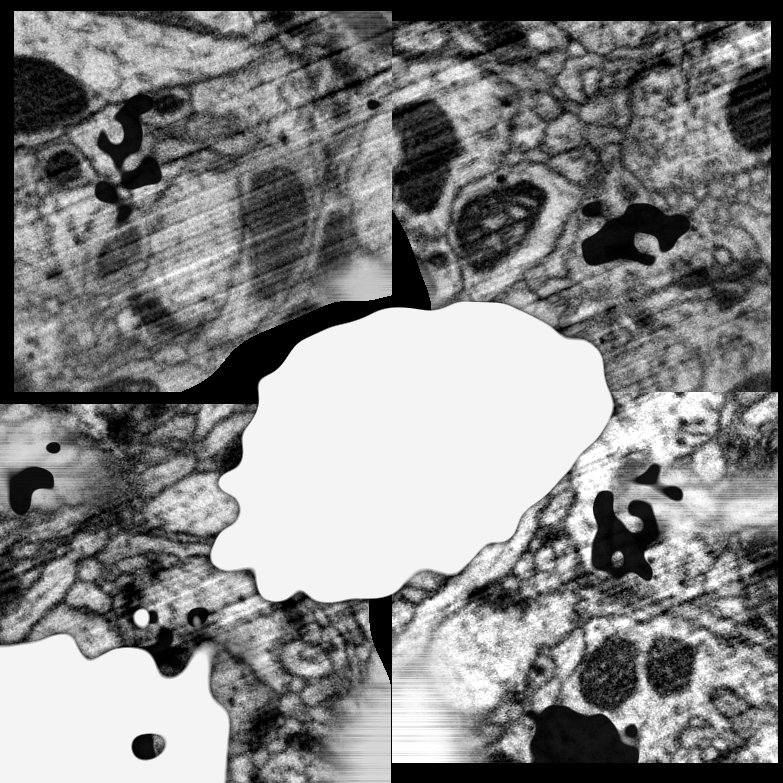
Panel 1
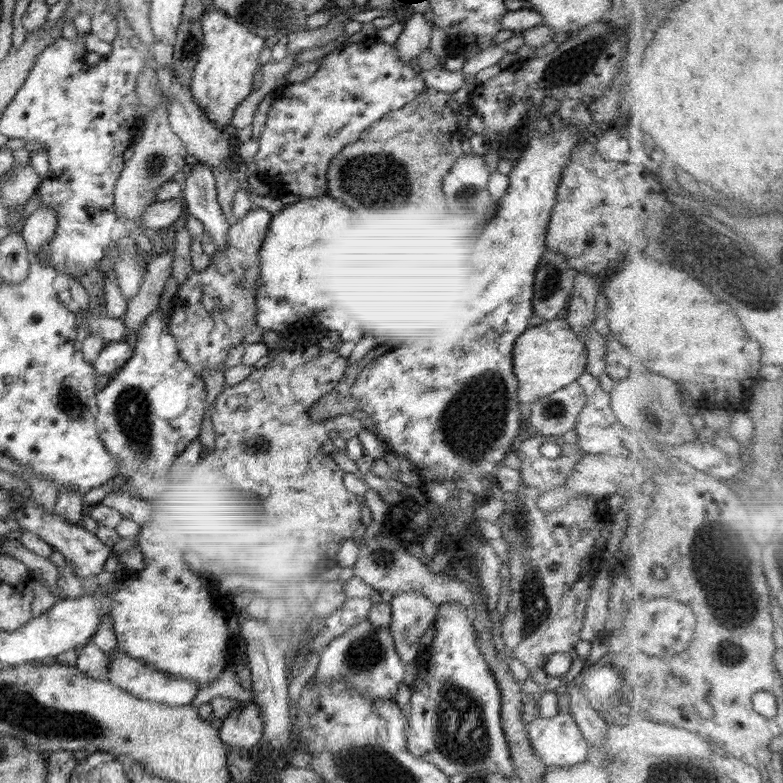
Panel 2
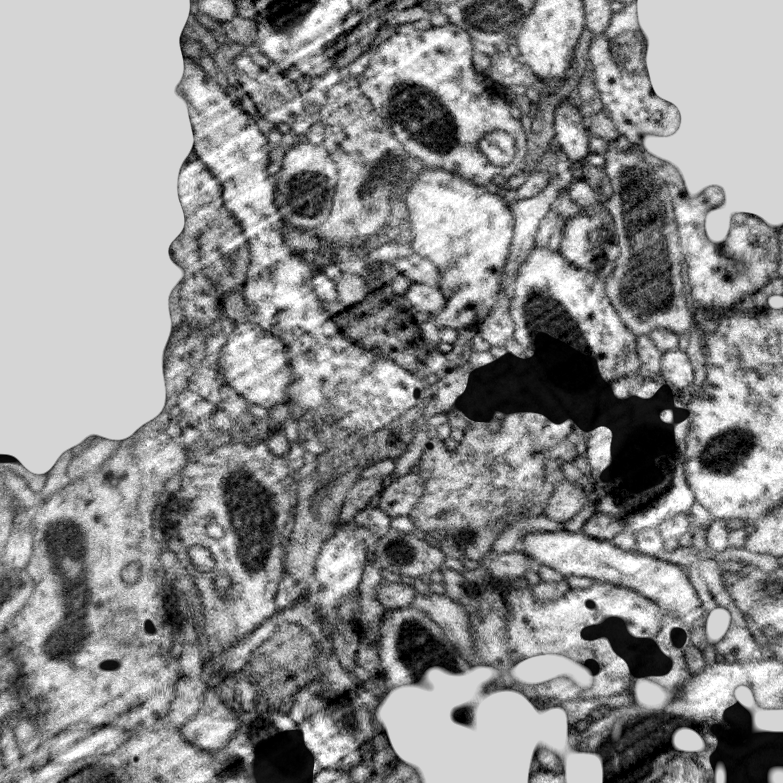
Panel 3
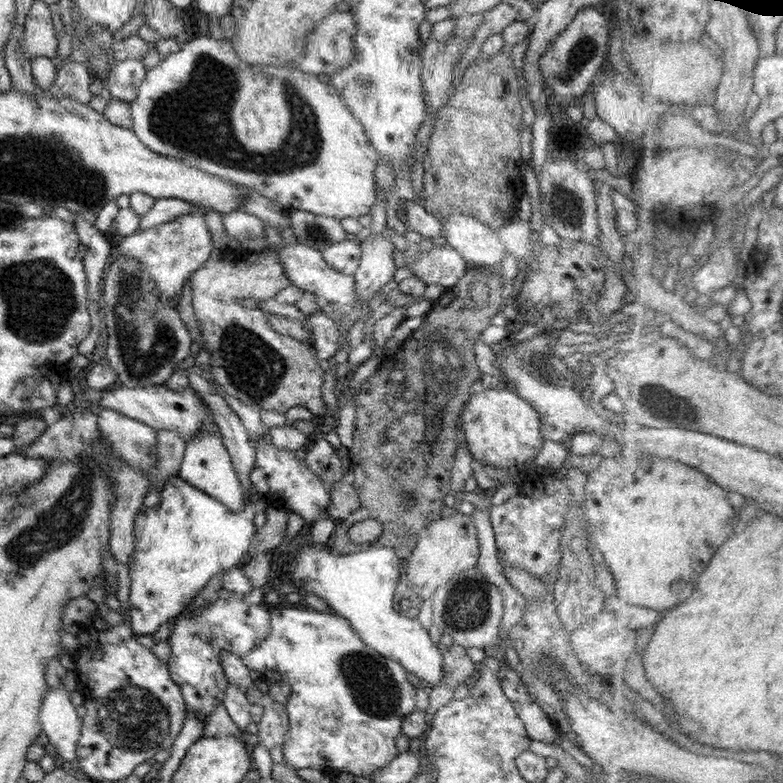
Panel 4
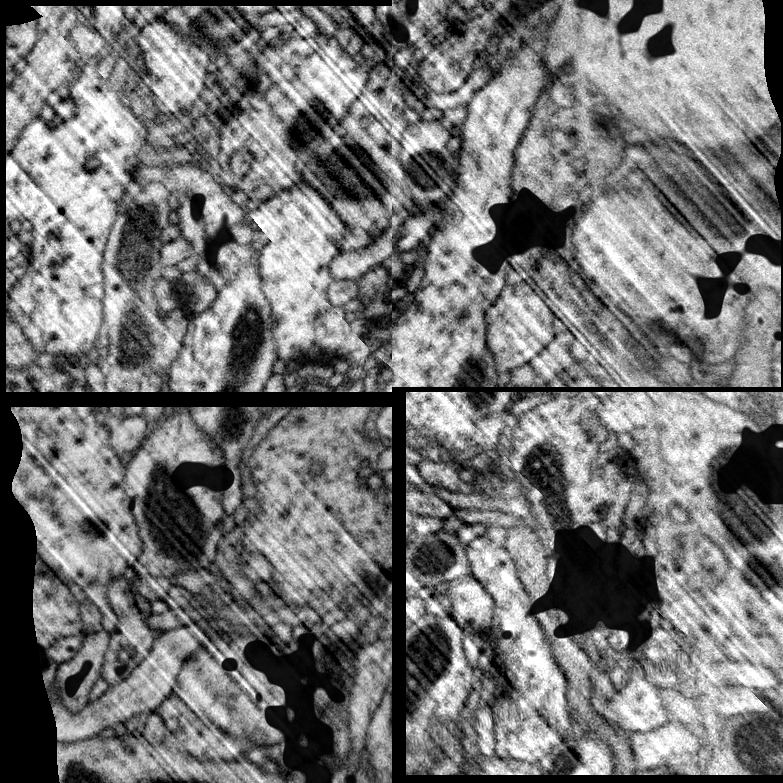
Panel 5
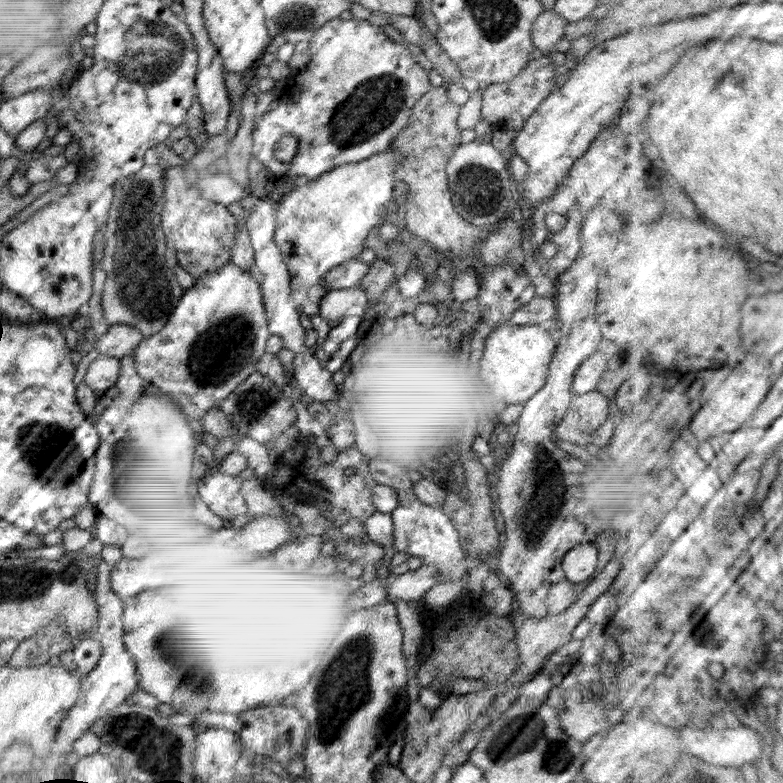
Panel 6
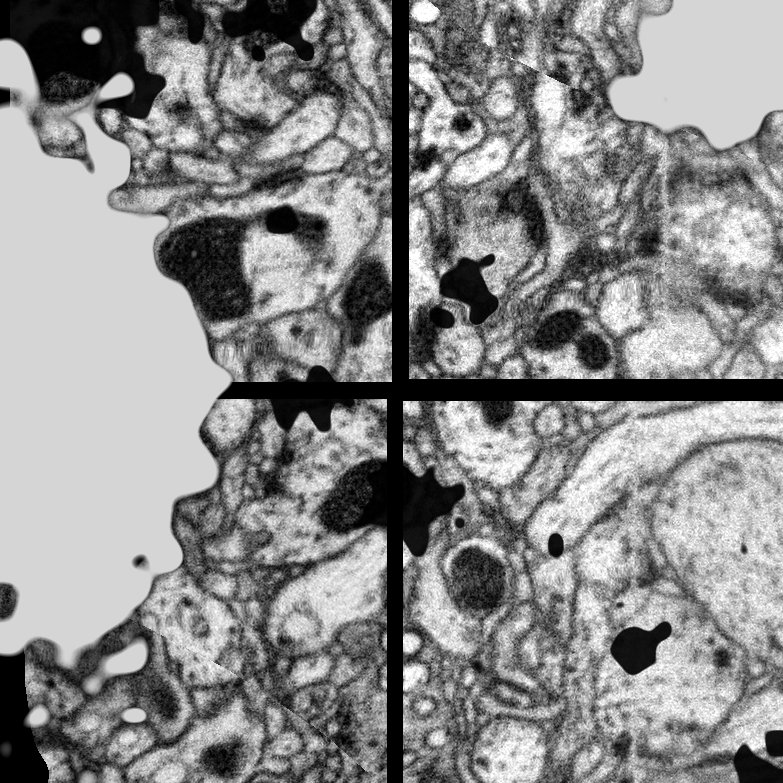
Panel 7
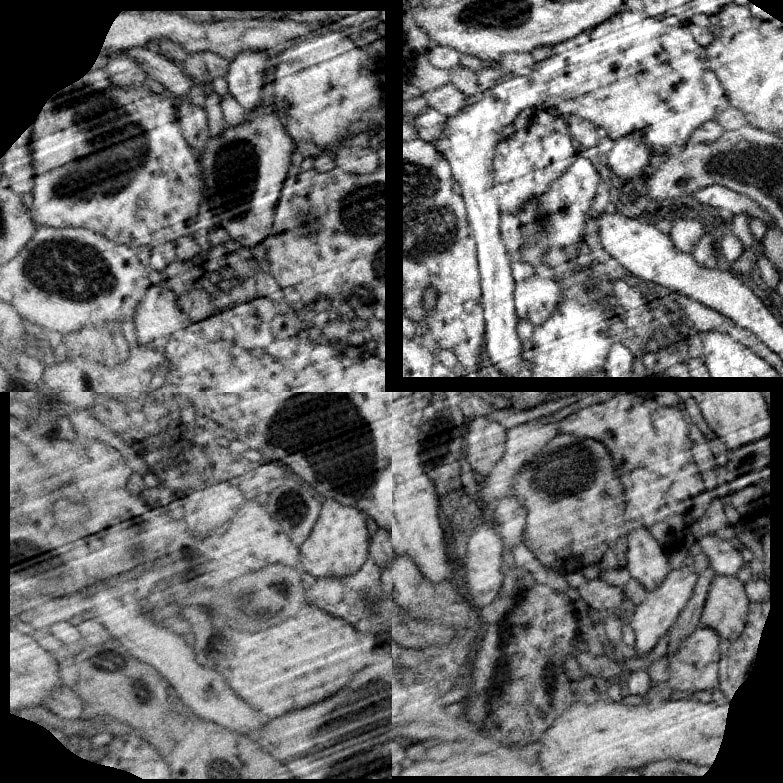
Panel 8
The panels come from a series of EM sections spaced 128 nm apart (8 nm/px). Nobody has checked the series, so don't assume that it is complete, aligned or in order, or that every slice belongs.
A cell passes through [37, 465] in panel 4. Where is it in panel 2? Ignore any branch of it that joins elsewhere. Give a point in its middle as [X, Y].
[86, 115]

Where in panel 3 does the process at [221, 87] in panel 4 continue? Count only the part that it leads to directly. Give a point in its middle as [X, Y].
[585, 646]

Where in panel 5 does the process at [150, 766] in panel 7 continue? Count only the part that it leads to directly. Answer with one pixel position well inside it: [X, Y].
[229, 351]

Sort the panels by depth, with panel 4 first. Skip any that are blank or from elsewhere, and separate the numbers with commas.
4, 7, 6, 3, 5, 2, 1, 8

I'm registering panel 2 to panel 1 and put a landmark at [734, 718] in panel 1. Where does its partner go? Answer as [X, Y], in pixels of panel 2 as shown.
[333, 411]

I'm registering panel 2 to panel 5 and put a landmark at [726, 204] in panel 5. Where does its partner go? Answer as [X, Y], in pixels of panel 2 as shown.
[761, 274]

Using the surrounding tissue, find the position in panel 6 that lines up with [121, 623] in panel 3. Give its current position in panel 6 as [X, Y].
[661, 623]

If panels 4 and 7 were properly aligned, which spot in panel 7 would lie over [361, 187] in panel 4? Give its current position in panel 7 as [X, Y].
[372, 199]

